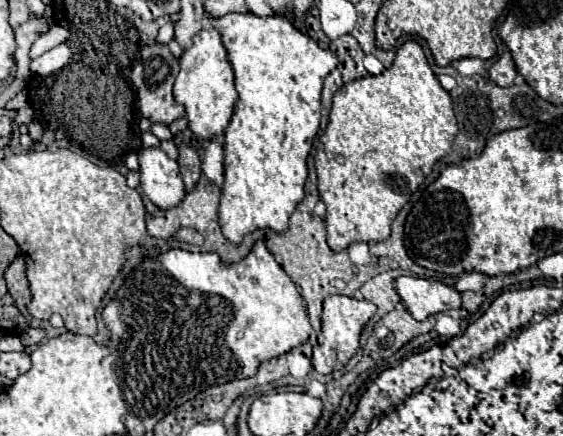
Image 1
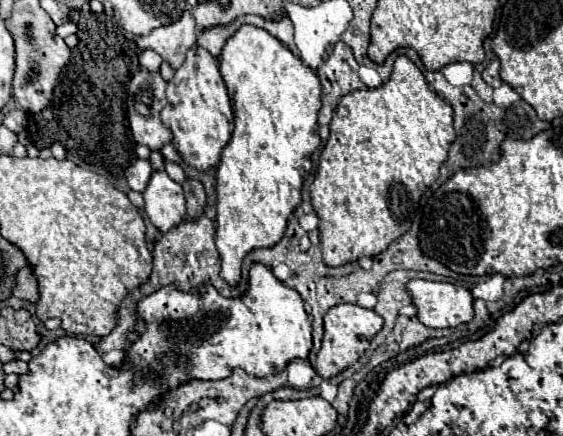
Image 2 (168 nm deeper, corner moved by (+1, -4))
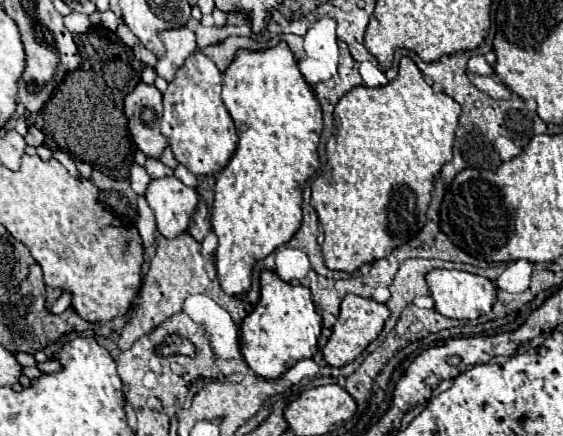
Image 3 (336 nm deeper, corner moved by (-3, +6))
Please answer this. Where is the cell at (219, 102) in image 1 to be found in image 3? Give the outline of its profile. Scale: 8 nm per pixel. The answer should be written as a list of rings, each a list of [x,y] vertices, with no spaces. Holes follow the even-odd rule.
[[[196,50],[186,58],[164,92],[162,134],[168,138],[168,146],[178,164],[186,166],[196,176],[216,176],[228,164],[238,144],[236,128],[220,98],[220,90],[222,72],[218,72],[208,56]]]

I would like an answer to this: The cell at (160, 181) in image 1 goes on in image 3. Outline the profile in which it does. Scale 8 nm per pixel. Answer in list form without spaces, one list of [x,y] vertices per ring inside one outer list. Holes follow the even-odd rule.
[[[174,176],[150,182],[146,200],[156,214],[156,226],[164,238],[178,238],[184,234],[200,202],[198,192],[184,186]]]

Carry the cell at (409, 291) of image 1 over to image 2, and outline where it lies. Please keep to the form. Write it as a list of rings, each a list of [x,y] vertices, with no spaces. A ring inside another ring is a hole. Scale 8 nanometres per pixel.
[[[410,280],[408,292],[412,296],[412,304],[418,310],[418,320],[424,326],[458,326],[462,322],[470,322],[474,316],[474,298],[464,286],[430,280]]]

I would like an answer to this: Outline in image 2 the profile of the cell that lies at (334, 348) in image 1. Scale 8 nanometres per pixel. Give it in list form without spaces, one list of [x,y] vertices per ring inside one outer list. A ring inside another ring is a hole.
[[[338,304],[332,306],[326,316],[324,316],[324,338],[322,338],[322,348],[316,356],[316,372],[322,378],[332,378],[352,366],[370,346],[370,340],[380,332],[382,328],[382,318],[368,308],[360,308],[356,304]]]

